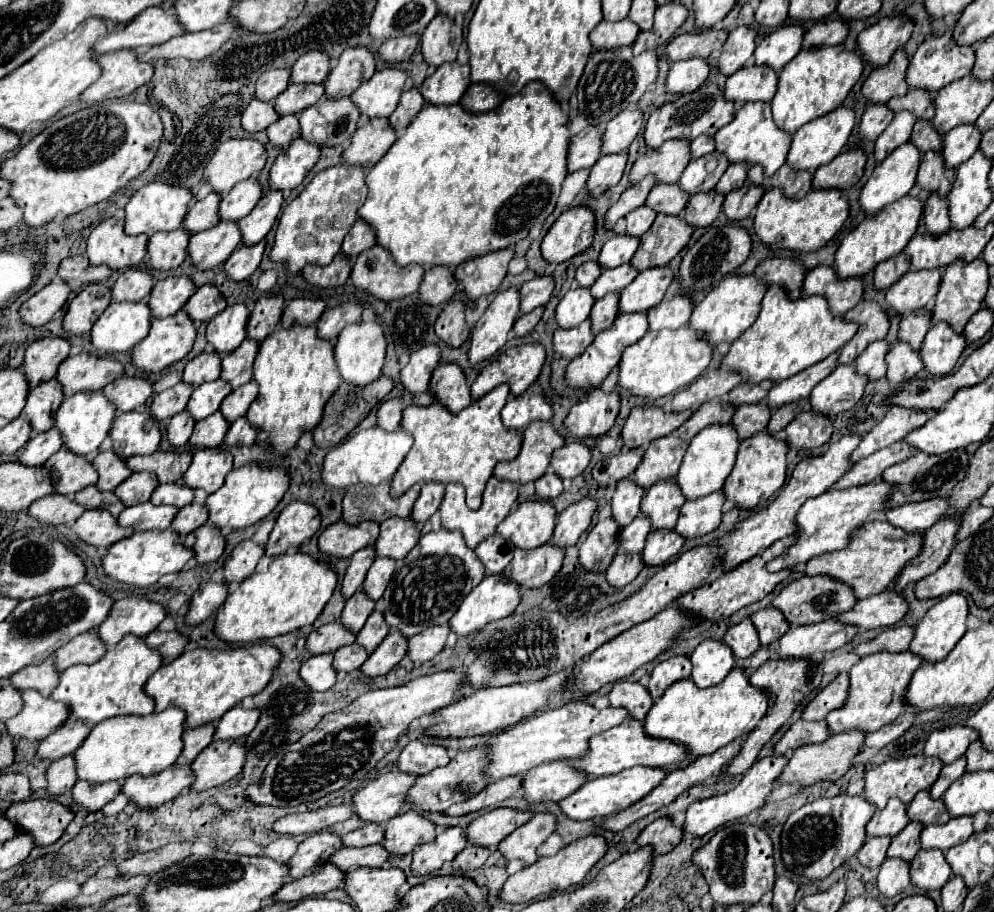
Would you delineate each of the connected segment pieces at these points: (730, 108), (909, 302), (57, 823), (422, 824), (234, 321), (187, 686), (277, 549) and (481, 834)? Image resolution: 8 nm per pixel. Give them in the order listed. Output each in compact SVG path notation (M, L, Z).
M702 84L696 92L680 96L676 102L668 102L654 110L648 118L646 130L644 130L644 142L646 148L654 150L660 148L666 140L694 140L696 136L714 136L722 126L726 126L734 118L734 104L726 102L722 92L716 84Z
M918 270L906 272L896 284L886 290L886 302L900 316L924 308L930 304L938 292L940 270Z
M28 800L12 804L6 810L6 816L22 832L34 836L36 846L54 844L74 818L74 814L56 800Z
M416 810L394 816L386 826L384 848L390 854L408 854L418 844L426 844L436 838L436 824Z
M244 304L228 306L224 312L214 316L206 328L206 340L214 352L226 356L234 352L246 338L248 308Z
M252 644L250 648L206 650L194 648L180 654L172 662L164 662L146 682L144 692L154 700L154 712L162 712L170 706L186 712L184 728L198 728L220 720L242 698L256 696L272 678L272 668L280 662L280 652L268 644Z
M304 502L288 504L280 514L266 542L266 556L280 556L292 546L300 546L320 528L320 514Z
M494 808L478 816L474 822L470 822L466 828L466 834L468 834L468 840L478 846L498 846L510 832L526 824L530 816L534 816L530 810Z

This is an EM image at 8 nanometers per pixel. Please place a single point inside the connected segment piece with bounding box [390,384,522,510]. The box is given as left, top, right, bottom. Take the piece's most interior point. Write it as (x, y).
(464, 447)

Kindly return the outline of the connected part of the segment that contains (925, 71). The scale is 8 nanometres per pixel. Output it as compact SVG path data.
M946 30L942 36L928 38L918 46L918 50L912 56L908 70L906 70L906 82L912 90L918 88L918 90L926 90L926 92L938 92L940 88L948 86L950 82L966 76L970 72L972 64L974 64L974 48L956 46L952 40L952 30Z

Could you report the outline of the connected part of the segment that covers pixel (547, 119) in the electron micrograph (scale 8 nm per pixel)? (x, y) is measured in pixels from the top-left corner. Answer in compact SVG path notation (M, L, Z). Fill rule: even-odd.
M528 82L522 92L508 96L502 100L502 104L490 112L484 114L468 114L458 104L454 106L424 106L422 112L410 122L410 126L396 138L396 142L390 146L390 150L380 158L380 162L366 174L366 186L368 186L368 196L364 206L358 210L358 218L362 218L366 224L372 226L376 244L386 248L394 262L398 266L408 266L408 264L420 264L420 266L450 266L456 268L458 264L474 258L474 256L484 256L488 252L504 250L508 246L514 246L522 238L528 236L528 232L536 226L542 224L554 210L556 198L560 194L560 184L566 178L566 152L568 152L568 118L564 116L562 108L558 102L554 102L552 94L548 92L546 86L540 82Z

